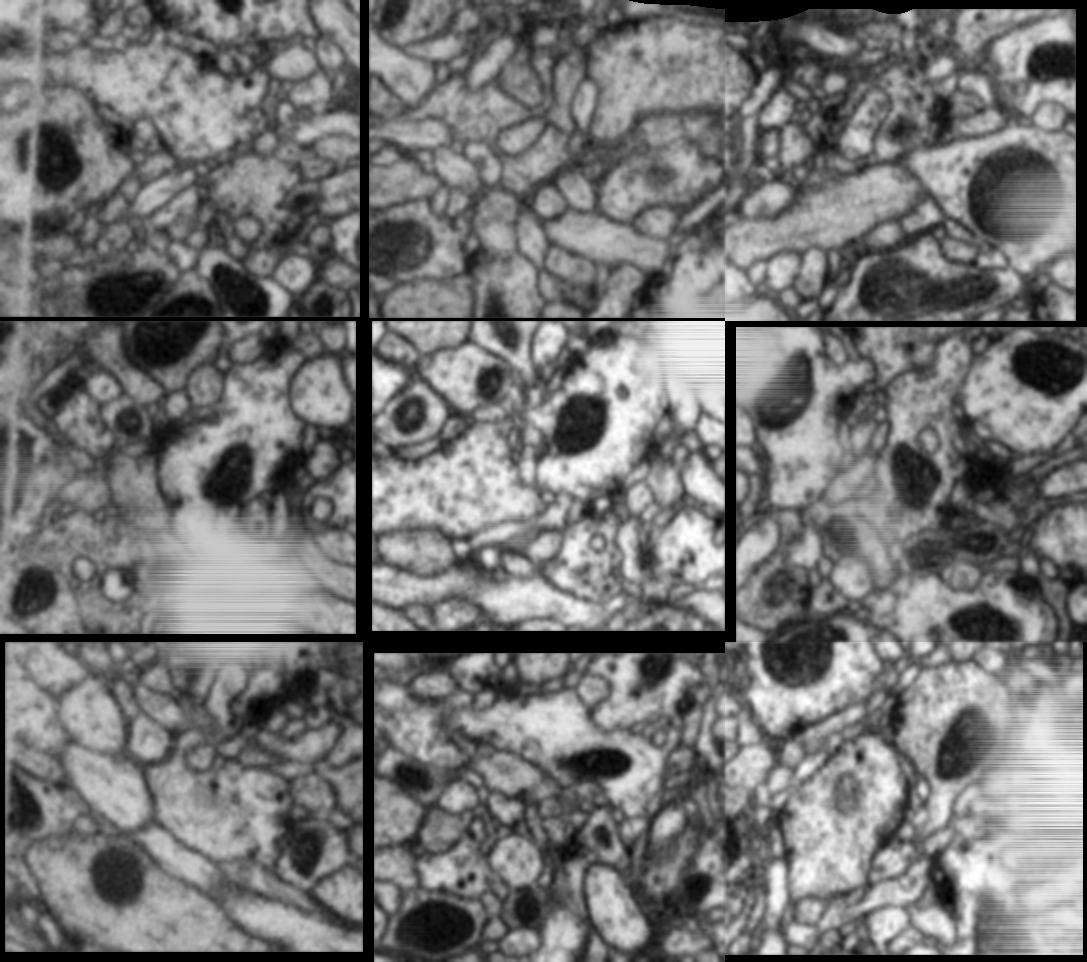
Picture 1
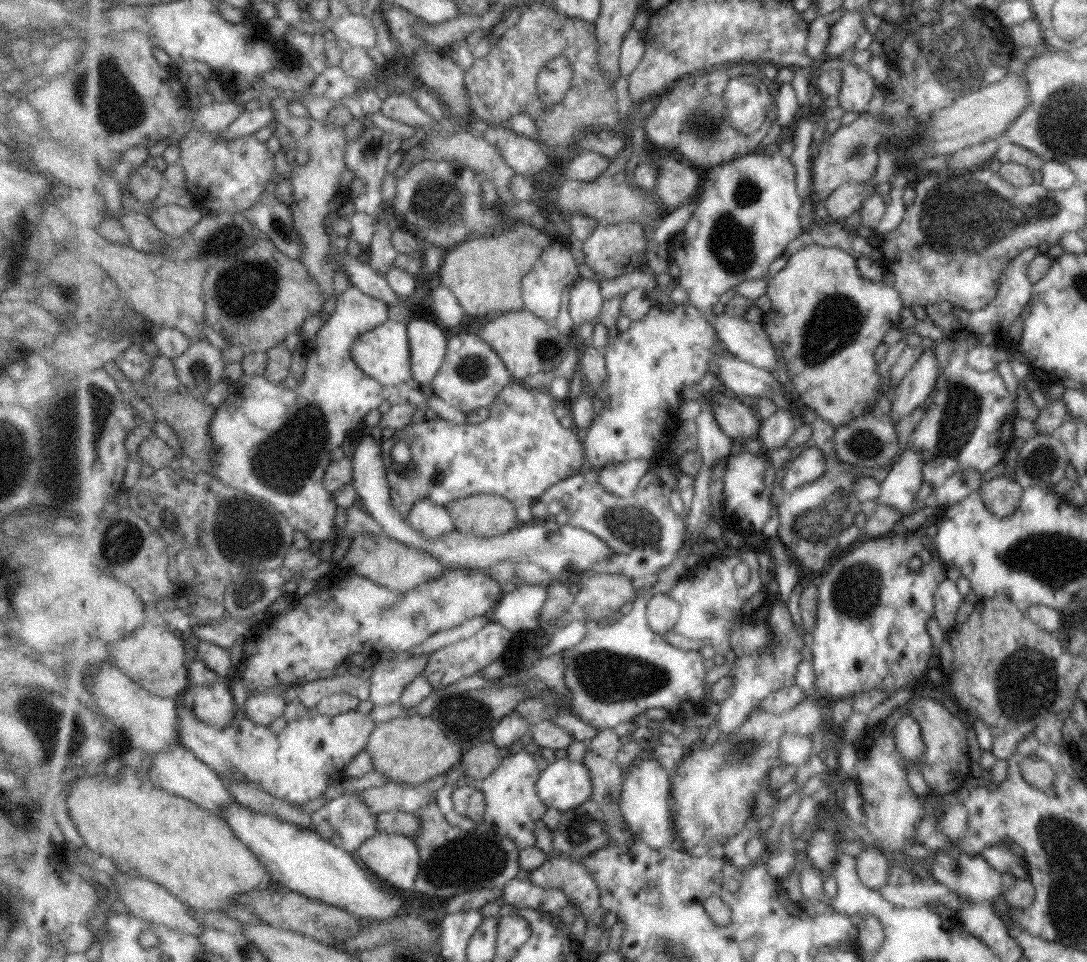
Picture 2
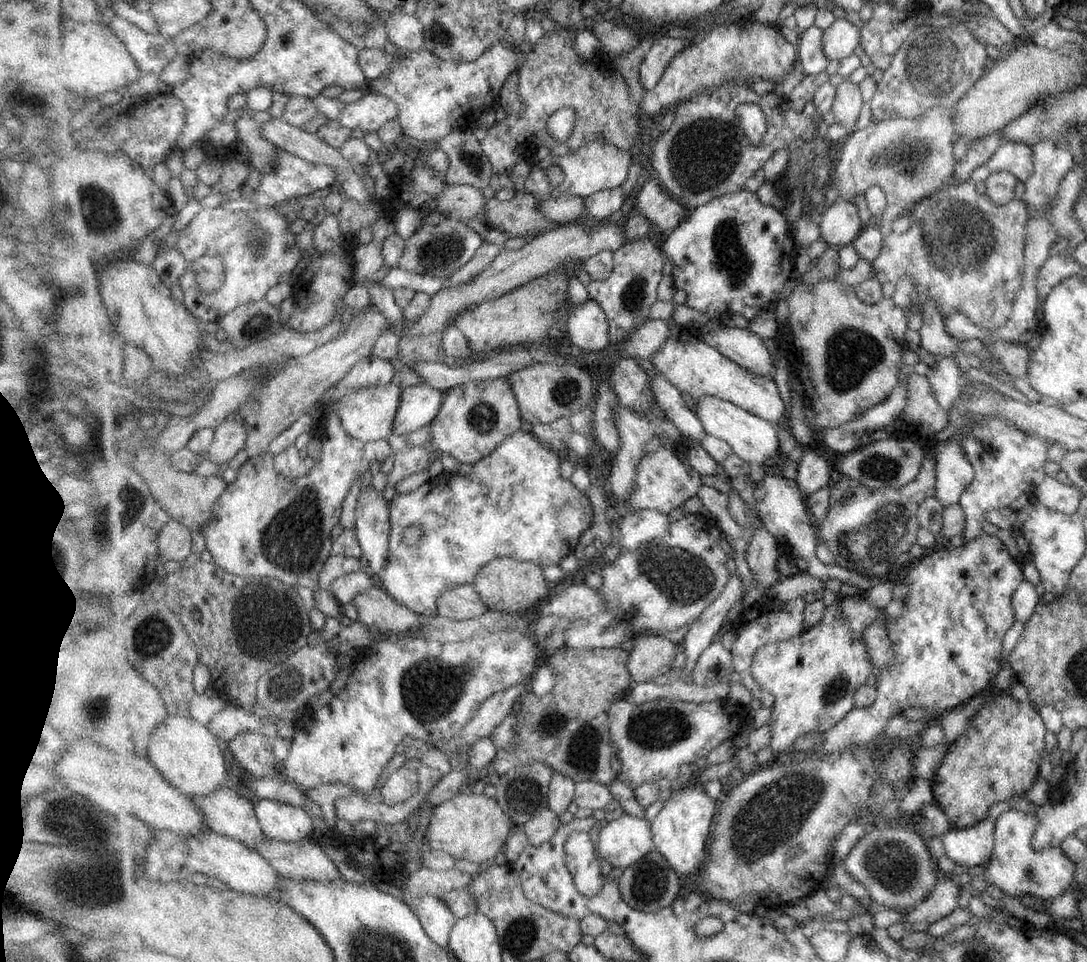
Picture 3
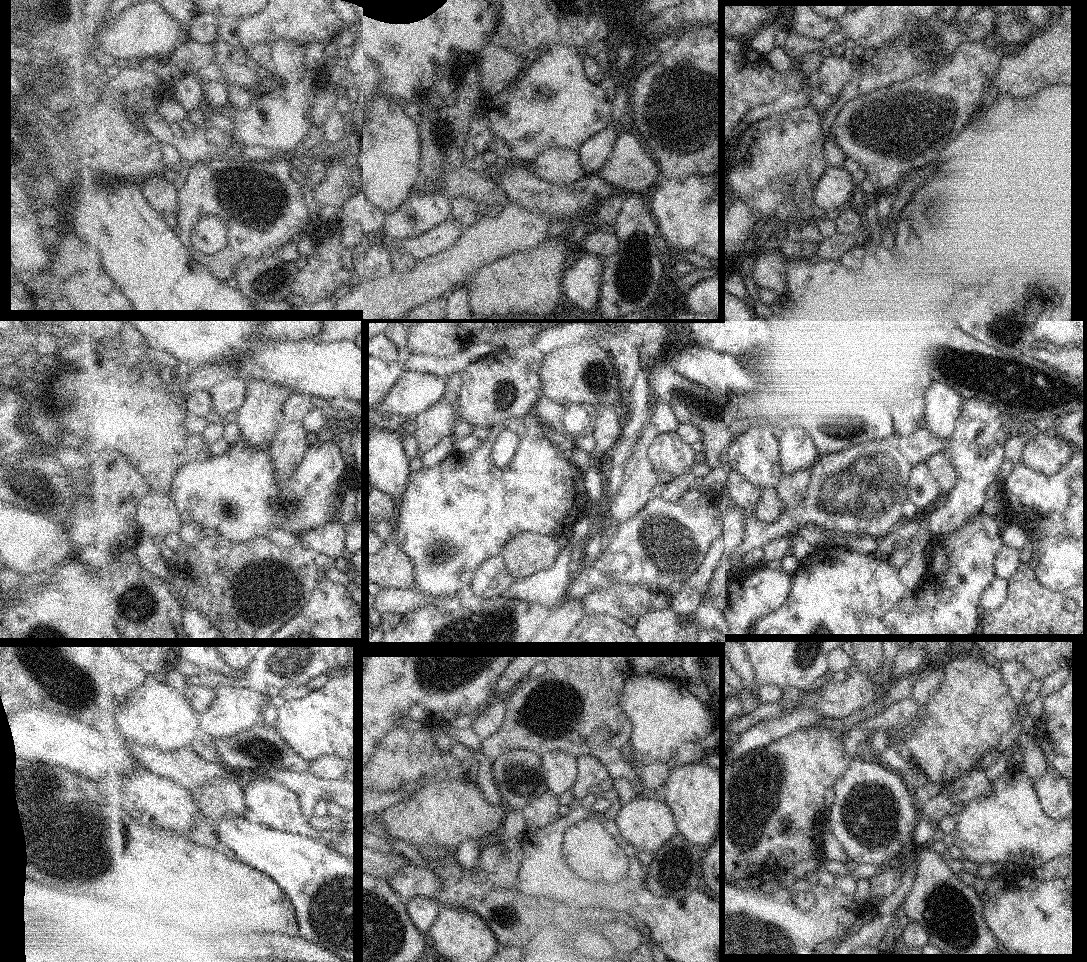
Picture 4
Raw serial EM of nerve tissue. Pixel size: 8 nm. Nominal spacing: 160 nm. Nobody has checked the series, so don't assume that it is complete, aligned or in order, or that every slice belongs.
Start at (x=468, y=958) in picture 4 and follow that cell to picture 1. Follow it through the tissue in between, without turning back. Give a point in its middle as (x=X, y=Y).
(x=352, y=896)

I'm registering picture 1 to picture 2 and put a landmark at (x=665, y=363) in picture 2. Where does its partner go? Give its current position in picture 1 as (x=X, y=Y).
(x=625, y=400)

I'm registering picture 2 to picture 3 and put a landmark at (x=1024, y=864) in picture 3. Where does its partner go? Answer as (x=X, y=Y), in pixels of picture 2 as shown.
(x=952, y=858)

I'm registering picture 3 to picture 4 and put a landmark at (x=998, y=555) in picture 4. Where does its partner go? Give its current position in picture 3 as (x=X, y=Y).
(x=1018, y=587)

